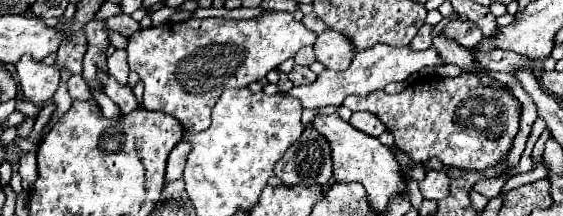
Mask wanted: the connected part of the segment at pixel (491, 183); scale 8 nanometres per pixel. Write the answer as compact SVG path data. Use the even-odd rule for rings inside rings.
M502 176L499 178L484 178L476 182L473 189L488 200L495 198L501 191L503 185L510 178L510 176Z

